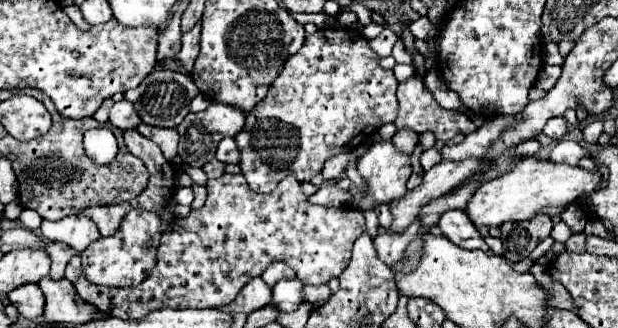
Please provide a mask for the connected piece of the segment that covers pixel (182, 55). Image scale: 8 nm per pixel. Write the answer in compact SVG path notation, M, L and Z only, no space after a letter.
M199 23L189 33L183 35L183 47L181 47L177 59L183 63L183 71L187 71L187 73L193 69L193 63L199 55L199 35L201 35Z

